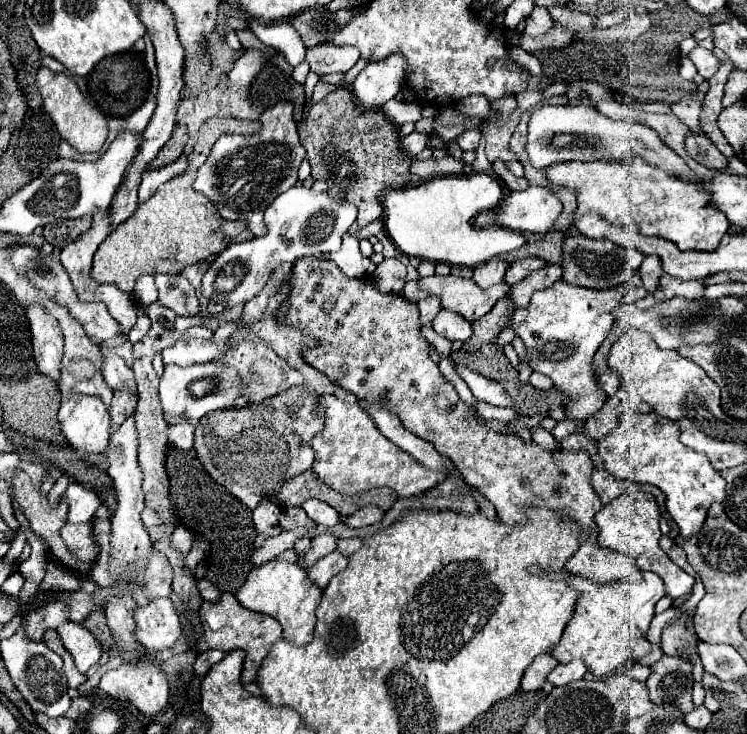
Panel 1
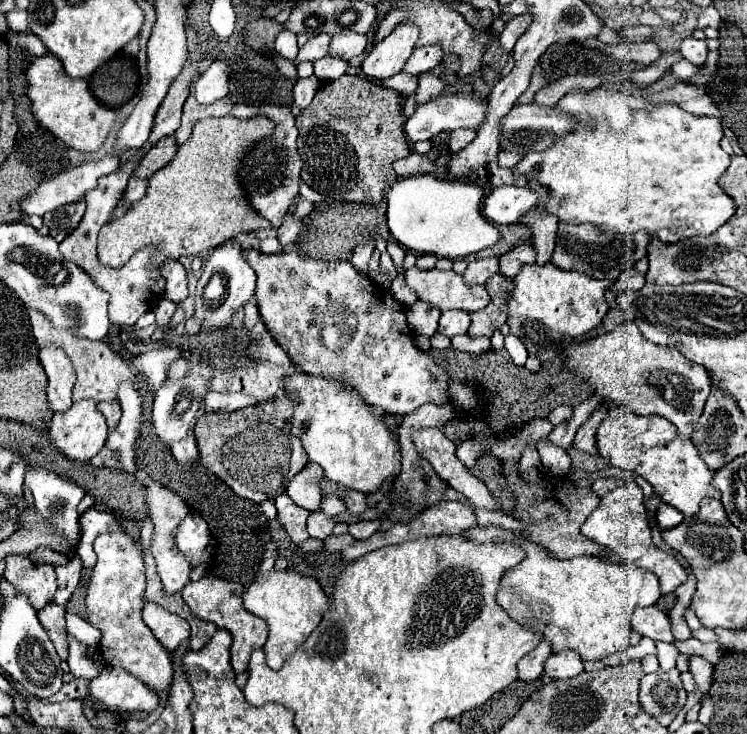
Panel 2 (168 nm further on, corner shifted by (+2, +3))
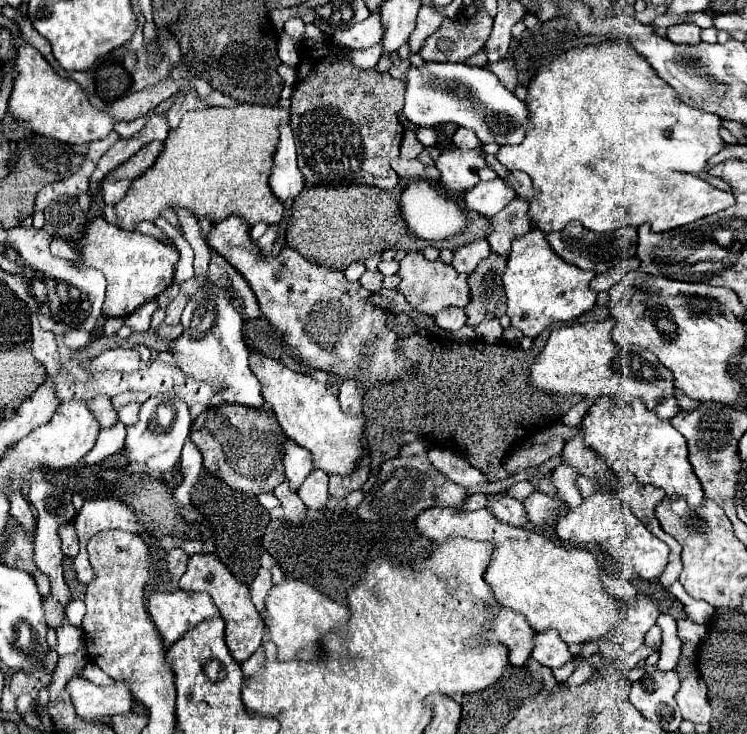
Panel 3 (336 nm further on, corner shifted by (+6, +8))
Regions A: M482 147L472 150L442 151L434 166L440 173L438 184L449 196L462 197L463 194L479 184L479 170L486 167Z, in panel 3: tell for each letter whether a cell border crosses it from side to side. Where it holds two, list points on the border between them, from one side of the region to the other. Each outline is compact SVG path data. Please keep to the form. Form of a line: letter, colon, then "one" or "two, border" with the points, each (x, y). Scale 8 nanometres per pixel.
A: one

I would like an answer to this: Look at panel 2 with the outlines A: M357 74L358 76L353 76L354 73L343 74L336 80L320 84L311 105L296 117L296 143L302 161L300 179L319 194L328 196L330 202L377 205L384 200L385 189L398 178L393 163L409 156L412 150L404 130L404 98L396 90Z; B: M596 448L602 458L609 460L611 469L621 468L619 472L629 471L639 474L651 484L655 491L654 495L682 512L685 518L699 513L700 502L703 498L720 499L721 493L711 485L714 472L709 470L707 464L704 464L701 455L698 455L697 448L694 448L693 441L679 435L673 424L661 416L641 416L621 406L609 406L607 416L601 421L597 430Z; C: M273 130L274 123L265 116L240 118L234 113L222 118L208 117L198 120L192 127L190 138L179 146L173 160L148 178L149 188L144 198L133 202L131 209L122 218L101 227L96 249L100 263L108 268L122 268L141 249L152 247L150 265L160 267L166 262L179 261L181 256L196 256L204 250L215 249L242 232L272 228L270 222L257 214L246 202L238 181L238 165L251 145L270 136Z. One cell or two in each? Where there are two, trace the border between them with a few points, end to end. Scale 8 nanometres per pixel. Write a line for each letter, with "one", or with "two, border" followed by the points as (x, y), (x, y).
A: one
B: one
C: one

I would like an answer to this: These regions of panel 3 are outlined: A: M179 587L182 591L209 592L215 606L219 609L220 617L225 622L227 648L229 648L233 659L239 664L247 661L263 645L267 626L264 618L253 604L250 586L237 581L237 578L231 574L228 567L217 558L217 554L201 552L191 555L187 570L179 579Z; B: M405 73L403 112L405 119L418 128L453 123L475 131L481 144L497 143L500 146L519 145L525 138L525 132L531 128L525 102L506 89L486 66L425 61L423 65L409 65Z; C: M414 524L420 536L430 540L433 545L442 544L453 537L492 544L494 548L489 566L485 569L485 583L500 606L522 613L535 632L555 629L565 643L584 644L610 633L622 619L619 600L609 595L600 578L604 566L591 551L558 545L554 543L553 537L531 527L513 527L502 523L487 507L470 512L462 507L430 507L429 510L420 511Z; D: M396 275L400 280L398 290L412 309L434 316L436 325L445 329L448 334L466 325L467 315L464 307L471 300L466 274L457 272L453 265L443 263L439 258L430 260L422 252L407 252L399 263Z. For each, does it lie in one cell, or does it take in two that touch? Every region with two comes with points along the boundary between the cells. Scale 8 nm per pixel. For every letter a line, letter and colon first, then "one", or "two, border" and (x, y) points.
A: one
B: one
C: one
D: two, border (463, 308), (447, 306), (439, 310), (434, 316)

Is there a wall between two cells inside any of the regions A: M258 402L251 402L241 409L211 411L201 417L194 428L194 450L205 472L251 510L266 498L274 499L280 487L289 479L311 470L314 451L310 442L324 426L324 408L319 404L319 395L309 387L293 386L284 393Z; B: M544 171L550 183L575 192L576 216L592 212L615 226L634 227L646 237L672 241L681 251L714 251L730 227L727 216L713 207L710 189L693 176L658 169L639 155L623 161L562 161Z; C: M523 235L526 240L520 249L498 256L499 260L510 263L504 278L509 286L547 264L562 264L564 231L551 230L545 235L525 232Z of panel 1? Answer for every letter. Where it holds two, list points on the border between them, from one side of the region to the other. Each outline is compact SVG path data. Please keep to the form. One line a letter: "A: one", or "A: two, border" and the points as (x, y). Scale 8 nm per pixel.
A: one
B: one
C: two, border (547, 263), (538, 256), (527, 256), (510, 264)

